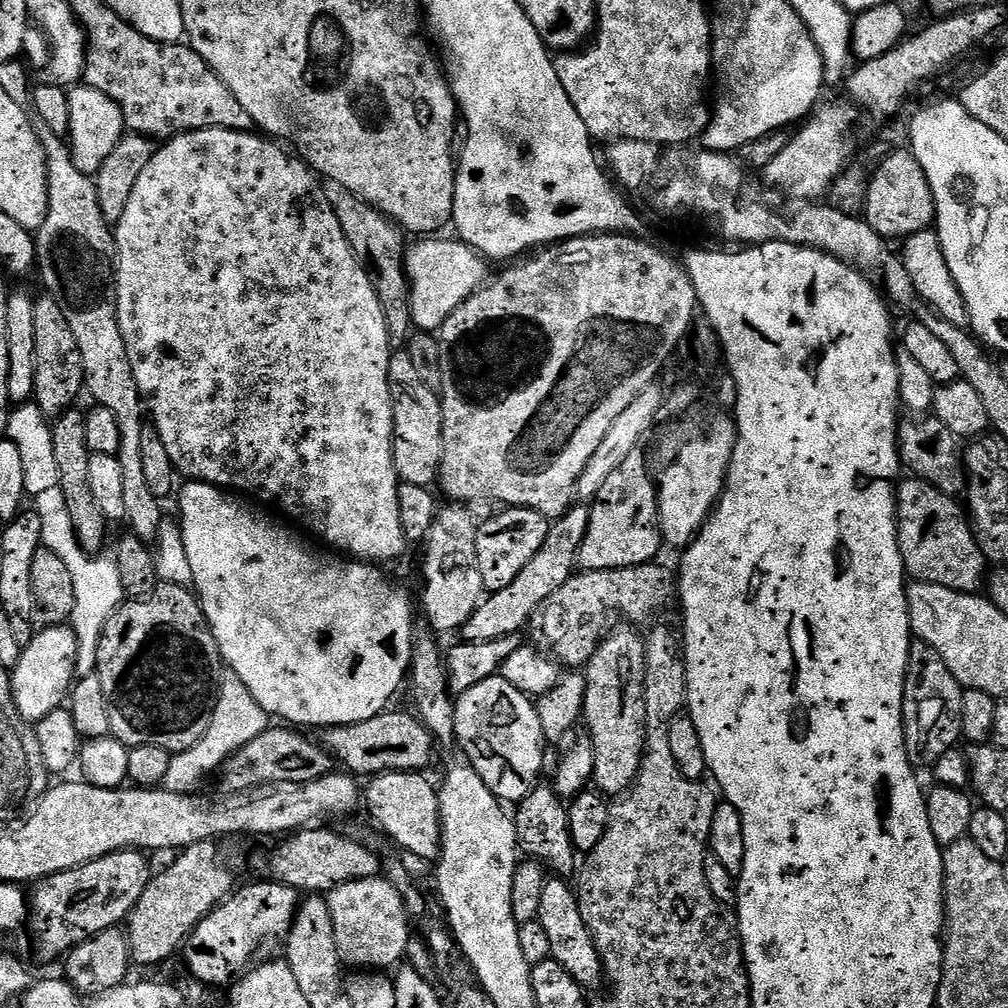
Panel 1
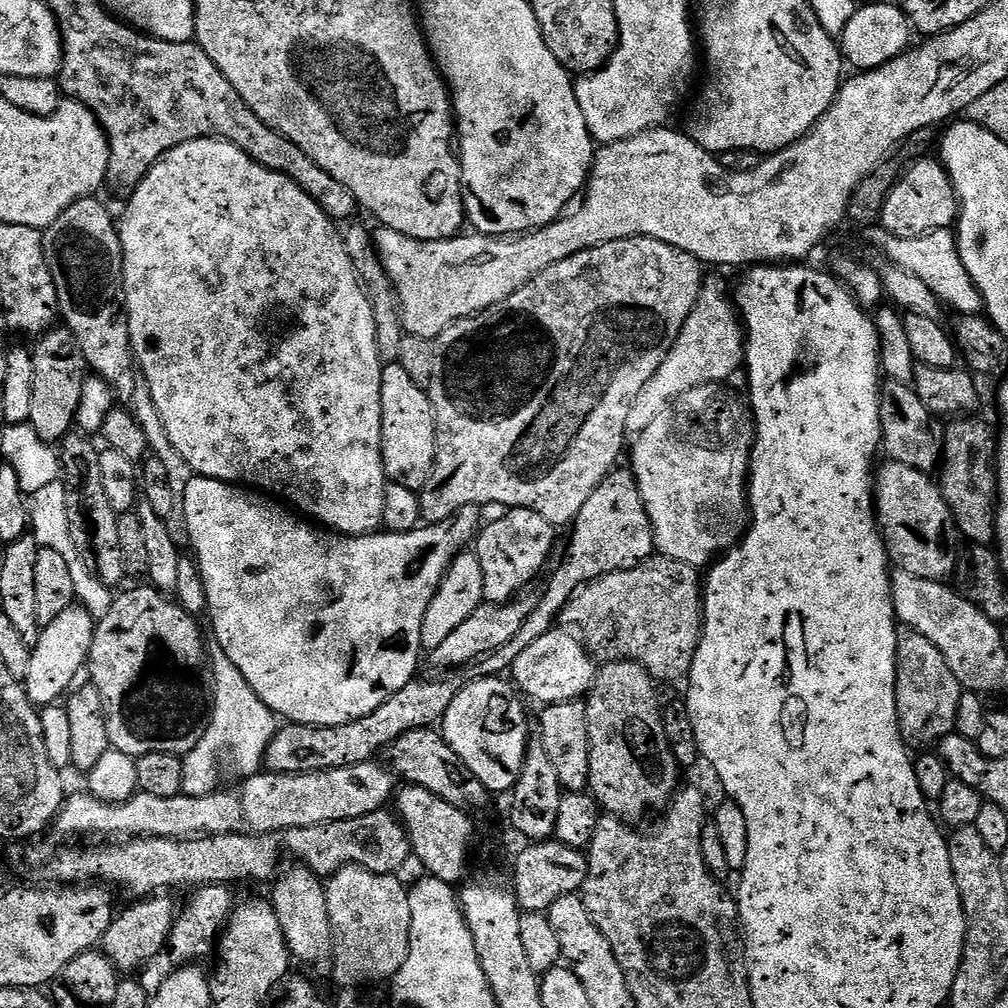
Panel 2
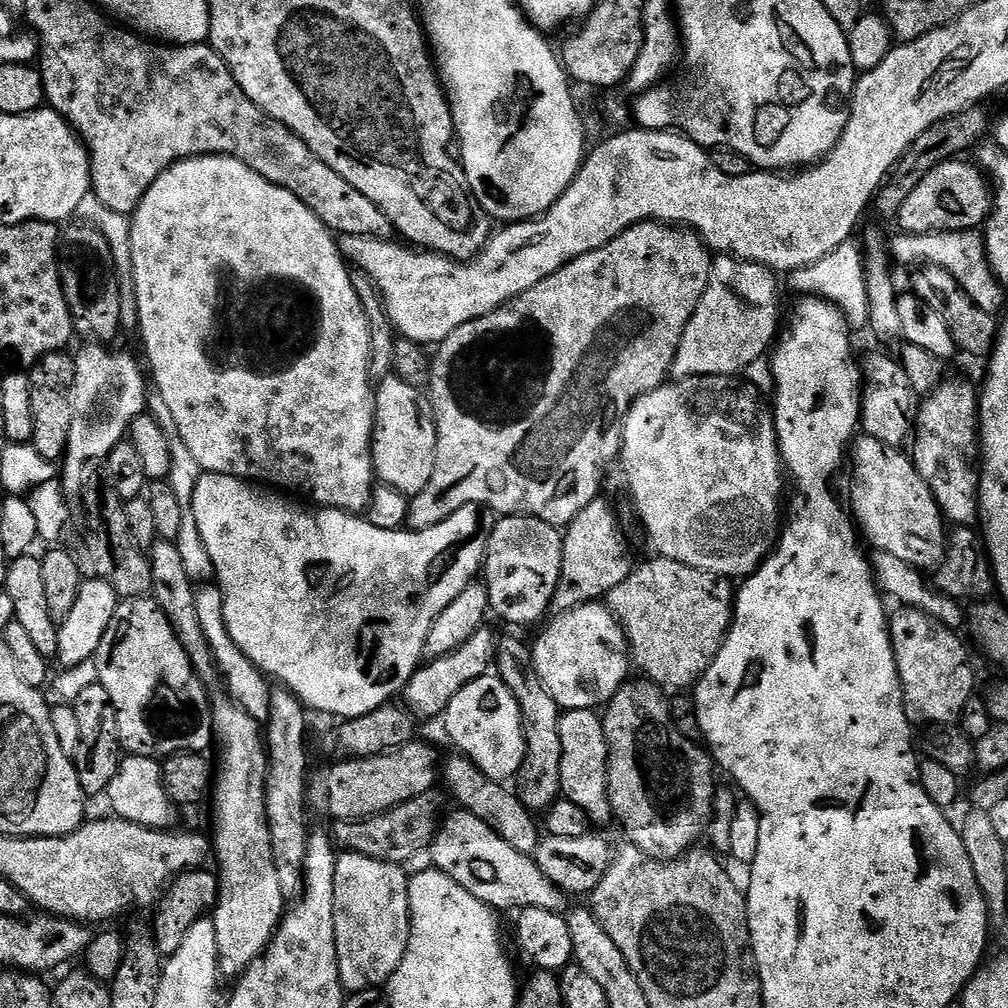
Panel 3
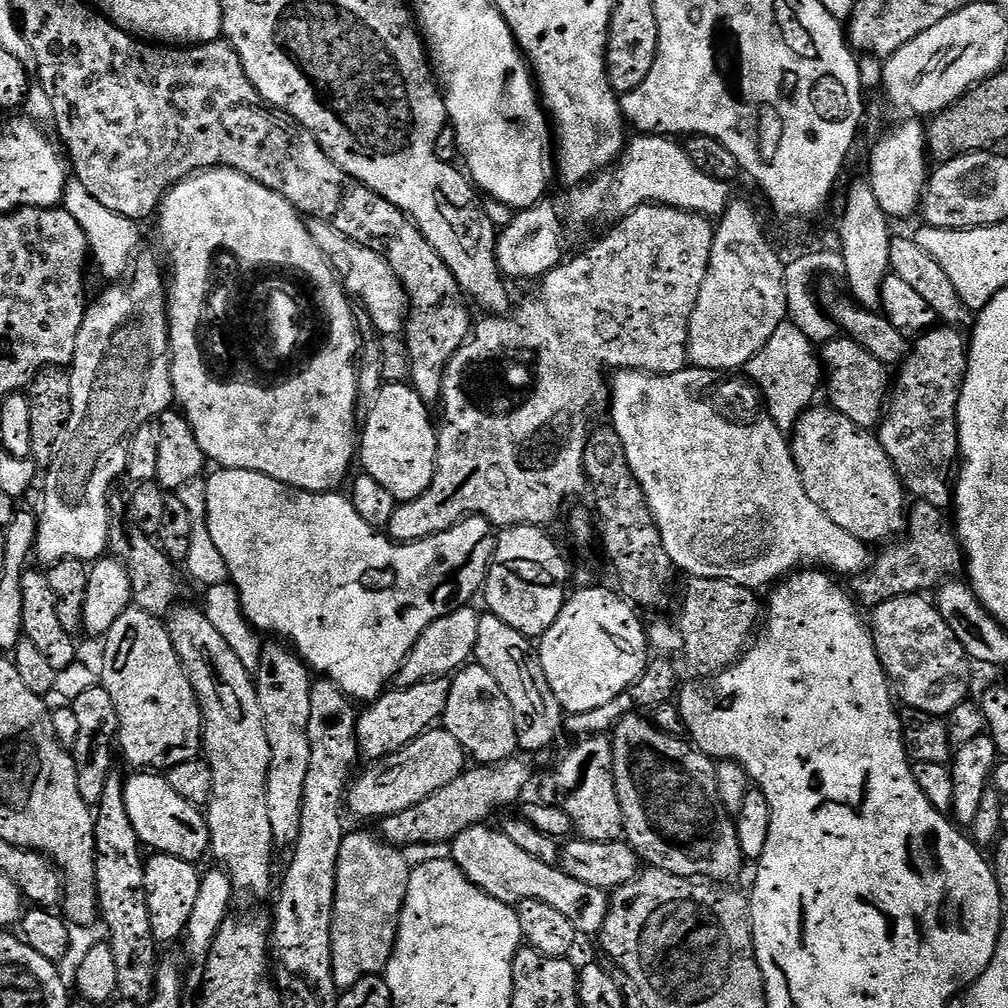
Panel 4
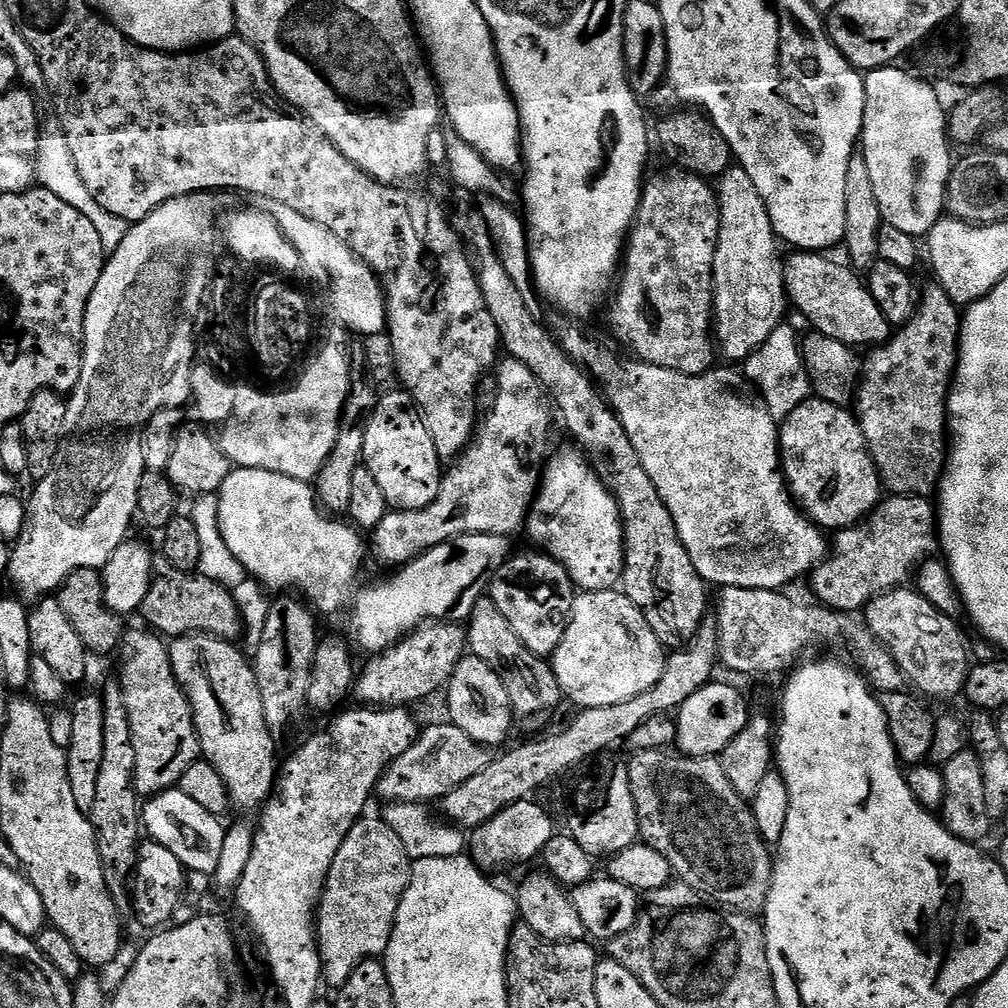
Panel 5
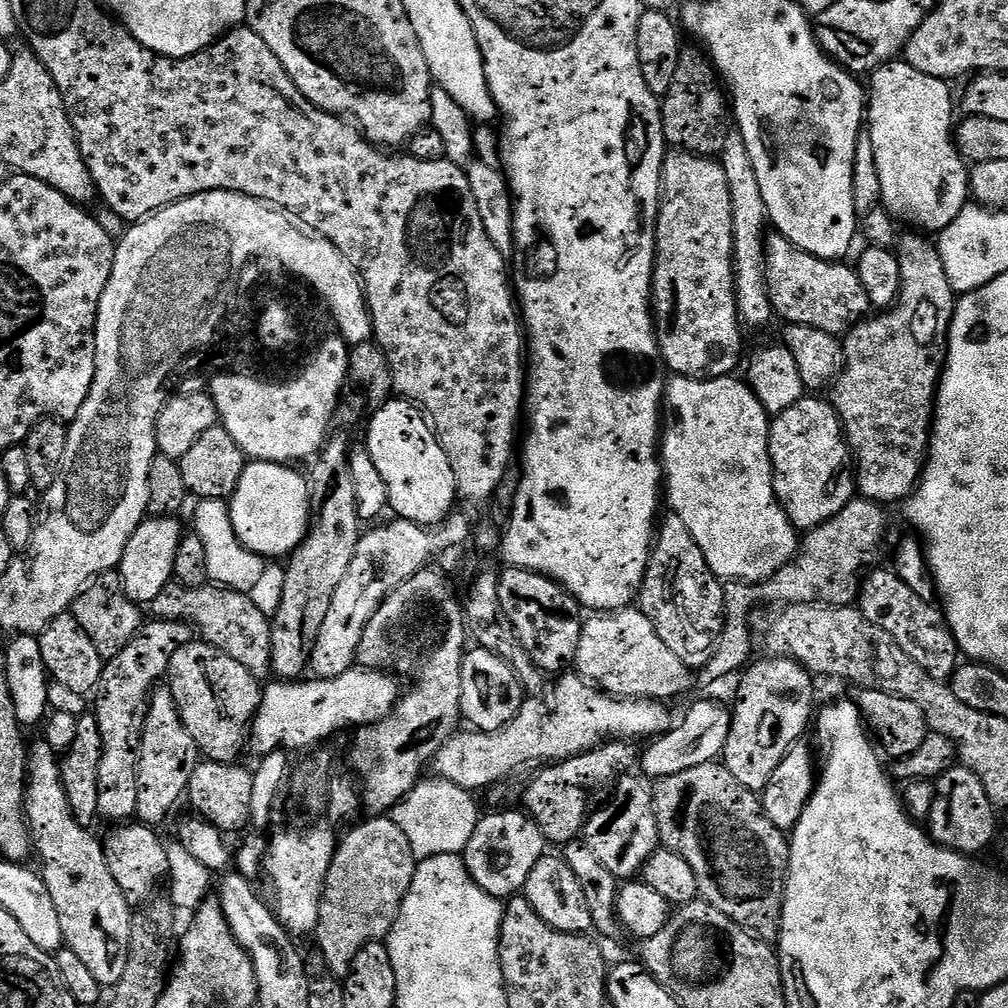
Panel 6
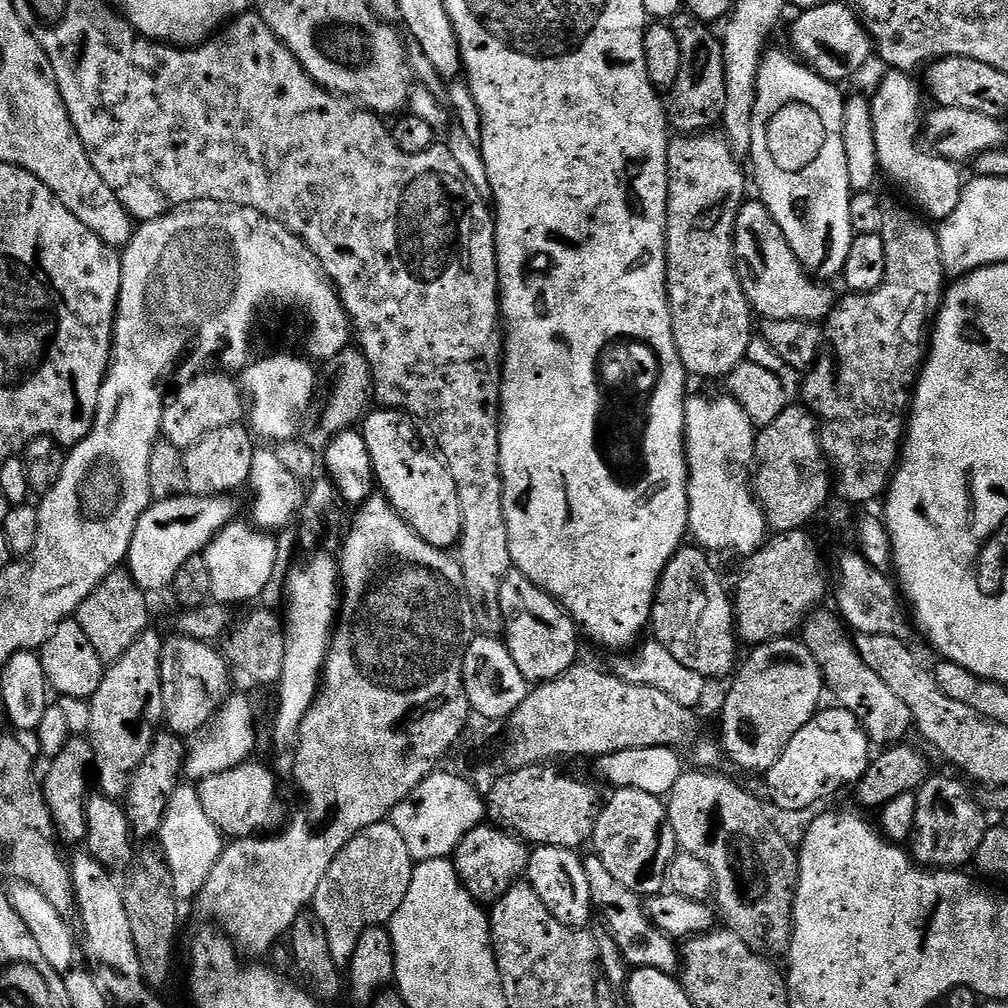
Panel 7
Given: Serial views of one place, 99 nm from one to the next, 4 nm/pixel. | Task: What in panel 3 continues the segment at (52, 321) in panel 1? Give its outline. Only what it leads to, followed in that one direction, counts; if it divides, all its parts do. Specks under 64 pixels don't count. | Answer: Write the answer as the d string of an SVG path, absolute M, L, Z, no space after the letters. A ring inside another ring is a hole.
M67 351L51 352L31 365L28 381L32 387L30 406L34 409L34 434L30 443L42 458L56 462L68 447L70 422L72 421L72 387L76 377L75 359Z

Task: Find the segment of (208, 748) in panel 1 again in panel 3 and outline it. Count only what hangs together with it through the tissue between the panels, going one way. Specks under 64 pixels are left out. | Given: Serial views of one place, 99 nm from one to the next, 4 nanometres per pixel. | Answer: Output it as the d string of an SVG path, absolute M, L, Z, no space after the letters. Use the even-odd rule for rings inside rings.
M204 582L199 585L196 593L196 609L198 610L198 622L202 624L202 632L206 635L206 640L210 643L211 650L215 655L219 675L226 682L227 695L235 700L241 708L244 708L255 721L265 721L269 714L271 683L262 671L242 654L242 650L233 645L233 639L230 638L230 634L226 630L221 590L215 583Z

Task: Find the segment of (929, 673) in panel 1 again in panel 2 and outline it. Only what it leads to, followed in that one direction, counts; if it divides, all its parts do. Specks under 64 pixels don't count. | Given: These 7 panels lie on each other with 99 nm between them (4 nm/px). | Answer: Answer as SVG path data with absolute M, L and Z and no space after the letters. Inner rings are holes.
M904 628L896 638L896 709L898 710L898 718L900 719L900 733L905 744L912 750L924 750L927 744L932 746L939 745L942 738L946 738L951 732L956 730L956 719L958 718L958 702L960 701L960 693L962 689L958 678L954 678L954 670L950 670L950 666L946 666L946 658L942 654L942 650L938 650L938 646L934 646L934 642L930 642L930 638L926 638L922 634L918 634L913 628Z

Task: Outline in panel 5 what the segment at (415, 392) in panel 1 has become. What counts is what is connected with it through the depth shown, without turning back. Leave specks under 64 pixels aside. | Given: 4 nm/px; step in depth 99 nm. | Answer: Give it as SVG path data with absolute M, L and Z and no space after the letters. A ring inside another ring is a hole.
M388 390L377 399L374 414L366 426L363 467L374 474L389 509L401 512L422 510L438 498L442 461L428 425L410 393Z

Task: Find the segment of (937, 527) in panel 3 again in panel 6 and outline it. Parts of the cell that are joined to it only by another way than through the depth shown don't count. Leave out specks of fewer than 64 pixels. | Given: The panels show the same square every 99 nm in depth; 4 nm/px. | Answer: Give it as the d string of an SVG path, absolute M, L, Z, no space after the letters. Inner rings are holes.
M805 395L788 410L773 415L768 426L768 449L772 459L772 485L776 491L776 501L798 530L816 528L838 515L854 499L854 465L840 415L827 399L820 399L824 398Z

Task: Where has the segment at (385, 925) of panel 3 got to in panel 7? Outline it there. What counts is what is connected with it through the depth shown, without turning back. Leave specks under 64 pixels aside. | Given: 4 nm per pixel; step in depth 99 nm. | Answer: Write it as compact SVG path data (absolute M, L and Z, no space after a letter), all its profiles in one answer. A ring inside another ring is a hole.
M390 822L375 824L358 833L338 858L330 862L330 870L326 870L326 878L322 878L311 907L326 930L336 964L349 964L363 932L391 922L398 906L402 906L402 898L406 898L406 890L410 890L413 867L405 839Z

